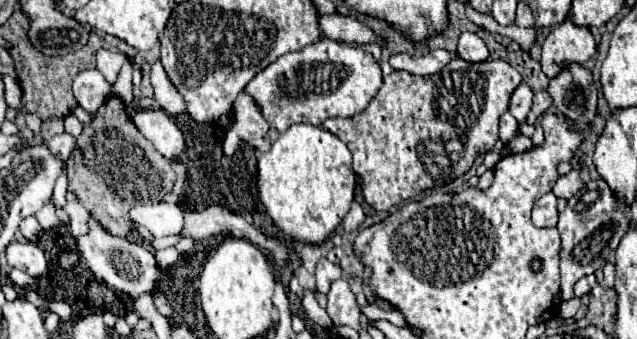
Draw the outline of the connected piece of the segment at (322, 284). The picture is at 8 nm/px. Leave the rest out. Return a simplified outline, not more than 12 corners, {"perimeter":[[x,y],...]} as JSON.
{"perimeter":[[325,257],[317,263],[315,291],[327,295],[343,277],[341,265]]}

